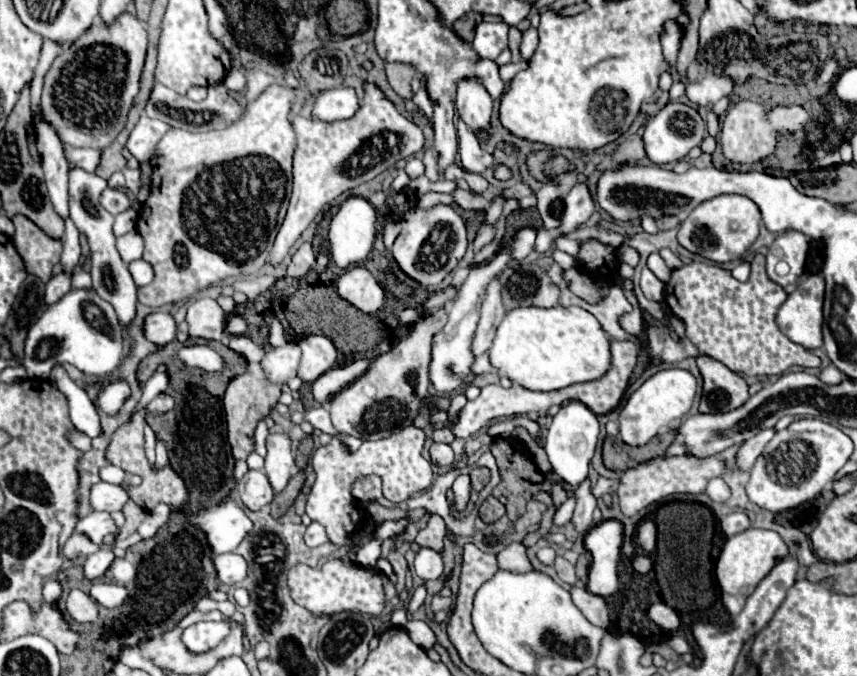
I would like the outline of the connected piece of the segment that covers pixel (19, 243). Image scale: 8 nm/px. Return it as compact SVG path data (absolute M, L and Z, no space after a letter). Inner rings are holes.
M20 214L14 216L12 222L16 228L12 240L26 264L26 270L36 278L40 278L42 282L48 282L52 268L60 260L62 242L60 240L54 242L52 238L46 238L46 234L42 234L42 230L34 226L34 222L22 218Z

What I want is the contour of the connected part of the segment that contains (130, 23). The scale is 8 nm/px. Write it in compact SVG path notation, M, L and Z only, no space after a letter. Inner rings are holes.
M122 12L112 24L96 20L76 42L72 42L56 56L56 60L52 62L50 70L44 76L40 106L42 106L42 118L54 128L54 132L64 144L102 150L120 134L120 130L126 124L132 100L138 94L138 82L144 68L146 46L148 40L142 22L136 16Z

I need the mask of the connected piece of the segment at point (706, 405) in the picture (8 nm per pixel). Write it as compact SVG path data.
M698 358L698 368L704 378L704 396L700 412L730 412L740 408L748 398L748 384L738 374L720 362L704 362Z

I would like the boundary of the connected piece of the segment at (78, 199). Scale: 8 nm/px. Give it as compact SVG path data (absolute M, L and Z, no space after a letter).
M70 170L70 218L80 230L80 234L84 234L88 240L94 290L98 292L100 298L104 298L114 306L120 322L126 326L128 322L132 322L136 314L138 298L136 298L136 286L134 286L134 280L130 278L128 266L122 262L116 250L116 236L112 232L114 216L108 210L104 210L98 202L98 196L106 186L108 182L104 178L98 178L96 174L90 174L84 170Z

